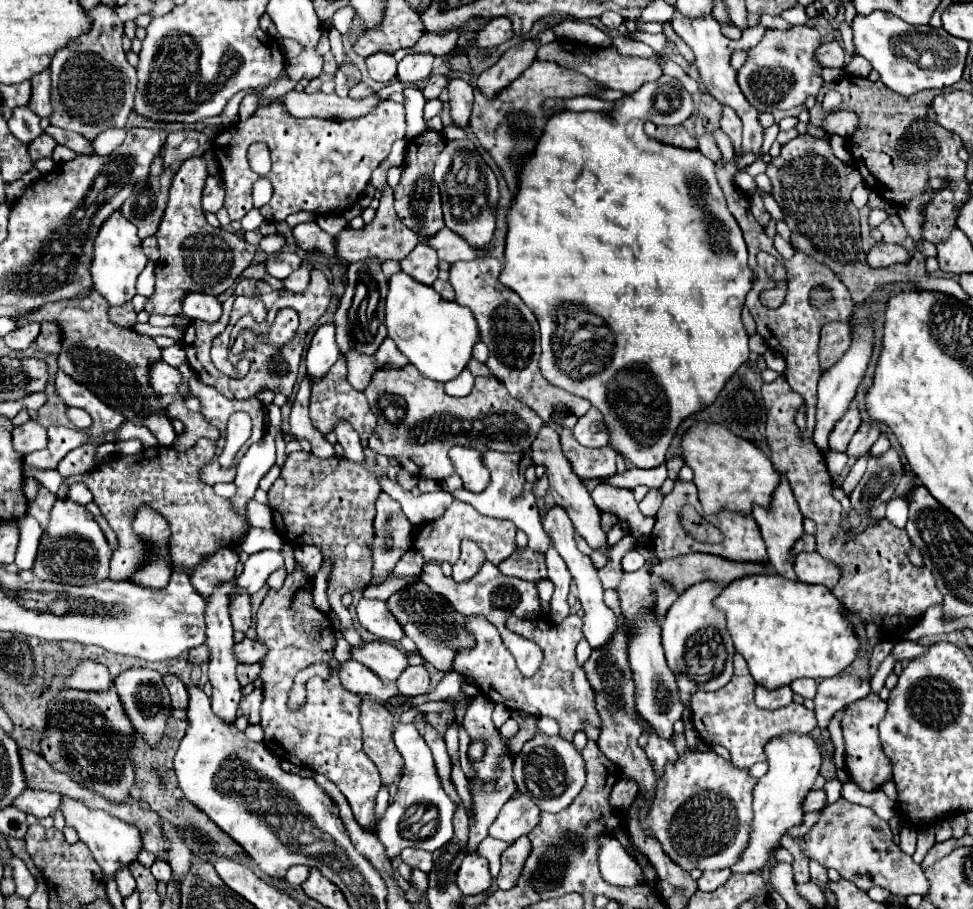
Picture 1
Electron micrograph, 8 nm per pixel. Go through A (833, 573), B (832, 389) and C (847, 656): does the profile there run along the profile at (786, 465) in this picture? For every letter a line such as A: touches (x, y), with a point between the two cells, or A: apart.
A: touches (833, 563)
B: touches (817, 446)
C: touches (838, 600)

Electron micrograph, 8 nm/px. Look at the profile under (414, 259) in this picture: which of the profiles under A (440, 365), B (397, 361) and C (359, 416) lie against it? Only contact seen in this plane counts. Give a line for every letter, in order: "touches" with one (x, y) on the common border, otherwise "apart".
A: touches (415, 279)
B: apart
C: apart

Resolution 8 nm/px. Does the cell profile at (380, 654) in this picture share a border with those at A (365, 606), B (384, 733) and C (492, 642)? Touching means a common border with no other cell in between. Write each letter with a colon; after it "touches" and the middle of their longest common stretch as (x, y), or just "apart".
A: touches (387, 641)
B: apart
C: apart

